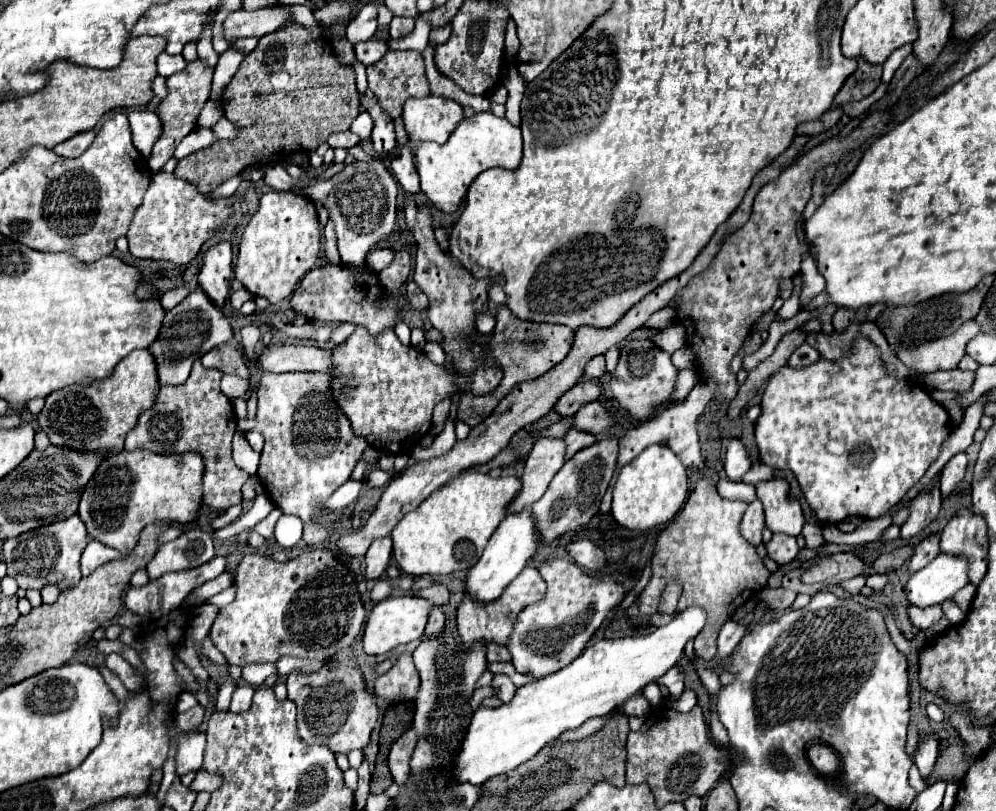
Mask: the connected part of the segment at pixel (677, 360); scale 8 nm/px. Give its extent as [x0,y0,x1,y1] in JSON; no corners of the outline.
[672,346,694,368]

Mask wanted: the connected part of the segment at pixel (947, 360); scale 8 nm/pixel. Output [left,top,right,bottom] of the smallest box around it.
[896,320,980,374]

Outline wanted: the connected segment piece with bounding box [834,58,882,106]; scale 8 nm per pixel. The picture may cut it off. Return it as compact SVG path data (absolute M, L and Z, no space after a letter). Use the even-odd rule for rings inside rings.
M864 58L858 60L858 70L844 82L844 86L840 88L840 92L834 98L834 104L846 104L846 102L854 102L854 100L862 100L866 96L870 96L882 78L882 66L878 64L868 64Z

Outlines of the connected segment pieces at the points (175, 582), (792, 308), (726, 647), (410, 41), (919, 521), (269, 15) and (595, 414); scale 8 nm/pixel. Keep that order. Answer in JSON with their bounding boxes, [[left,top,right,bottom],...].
[[126,556,226,618],[778,274,802,320],[716,620,746,662],[386,16,430,52],[902,486,942,540],[224,6,294,42],[574,402,614,434]]

